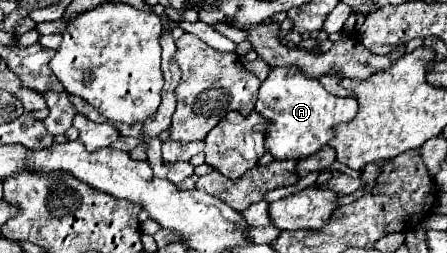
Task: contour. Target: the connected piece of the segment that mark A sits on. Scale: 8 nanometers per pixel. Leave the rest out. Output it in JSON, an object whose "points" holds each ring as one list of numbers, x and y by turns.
{"points":[[283,66,273,68,267,80,261,84,255,110,271,122,269,126,265,126,265,148,273,154,273,158,301,160,305,156,313,156,313,152,319,152,323,146,327,146,329,140,333,140,335,128,341,122,349,122,355,118,357,100,333,96,317,80,307,78,293,66]]}

